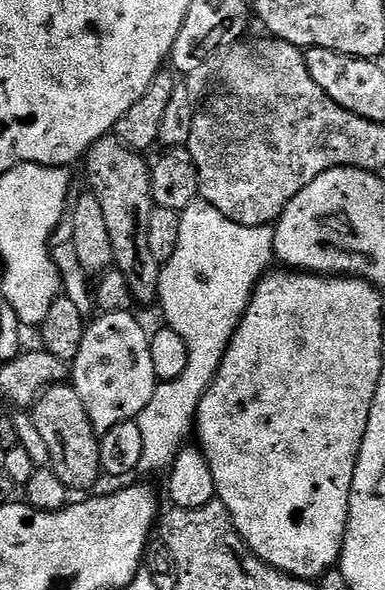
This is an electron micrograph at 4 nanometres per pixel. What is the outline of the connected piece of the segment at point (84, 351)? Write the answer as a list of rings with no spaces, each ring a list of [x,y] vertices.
[[[121,311],[120,313],[102,313],[97,316],[99,319],[89,324],[86,331],[83,333],[83,341],[80,344],[80,351],[76,354],[74,361],[72,362],[72,385],[76,389],[76,393],[80,393],[80,401],[84,401],[84,413],[88,413],[88,417],[94,430],[101,433],[112,429],[112,425],[120,425],[121,423],[128,423],[137,420],[138,414],[144,409],[144,405],[148,405],[148,401],[152,401],[152,393],[158,388],[160,378],[156,373],[156,369],[153,368],[152,361],[152,349],[150,348],[151,336],[148,331],[138,324],[138,319],[134,316],[134,313],[130,311]]]

